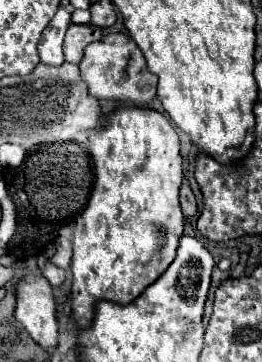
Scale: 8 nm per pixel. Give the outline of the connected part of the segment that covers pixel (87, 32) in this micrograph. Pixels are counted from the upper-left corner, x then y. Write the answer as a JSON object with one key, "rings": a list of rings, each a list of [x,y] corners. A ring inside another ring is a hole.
{"rings":[[[70,24],[66,38],[64,38],[64,56],[66,62],[70,64],[78,64],[80,58],[84,56],[84,48],[96,40],[102,38],[102,30],[94,28],[90,24],[78,26],[78,24]]]}

